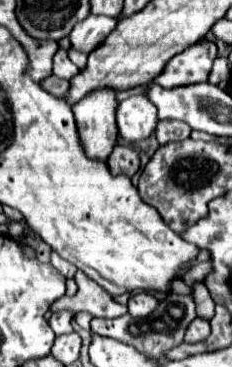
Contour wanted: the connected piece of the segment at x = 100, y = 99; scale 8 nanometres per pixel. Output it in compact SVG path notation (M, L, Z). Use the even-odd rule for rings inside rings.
M112 88L94 90L72 106L82 144L90 158L106 160L112 152L118 136L116 108L118 100Z

